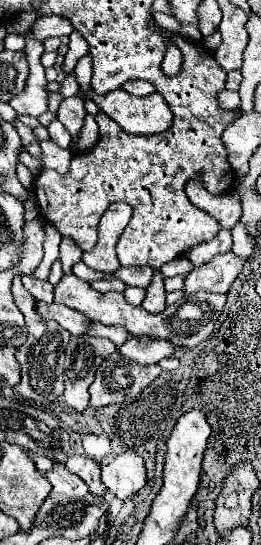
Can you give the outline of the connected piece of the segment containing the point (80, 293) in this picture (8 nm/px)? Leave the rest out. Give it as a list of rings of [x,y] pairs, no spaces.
[[[64,274],[62,280],[54,288],[54,302],[74,308],[88,316],[94,322],[102,322],[106,326],[124,326],[132,336],[152,336],[170,340],[176,348],[194,348],[202,340],[210,336],[214,330],[214,322],[222,314],[226,294],[210,294],[210,292],[196,292],[190,296],[182,296],[176,304],[166,306],[162,314],[148,314],[142,306],[130,306],[122,292],[96,292],[88,282],[76,278],[74,274]]]

